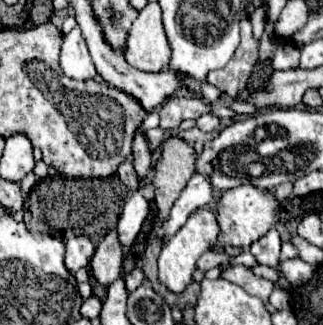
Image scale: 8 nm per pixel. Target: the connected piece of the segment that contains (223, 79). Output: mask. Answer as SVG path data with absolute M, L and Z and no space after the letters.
M241 19L241 43L233 59L227 63L227 67L209 73L207 83L215 85L221 93L235 99L247 85L253 65L257 63L257 51L259 51L259 41L251 33L251 21Z

